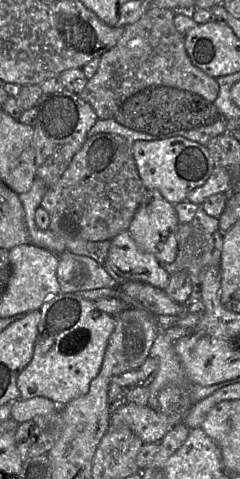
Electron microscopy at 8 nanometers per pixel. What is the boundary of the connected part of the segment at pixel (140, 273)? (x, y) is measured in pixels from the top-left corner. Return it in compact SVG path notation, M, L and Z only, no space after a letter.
M122 231L110 240L103 267L116 284L140 281L165 291L169 274L151 253L141 250L128 231Z

